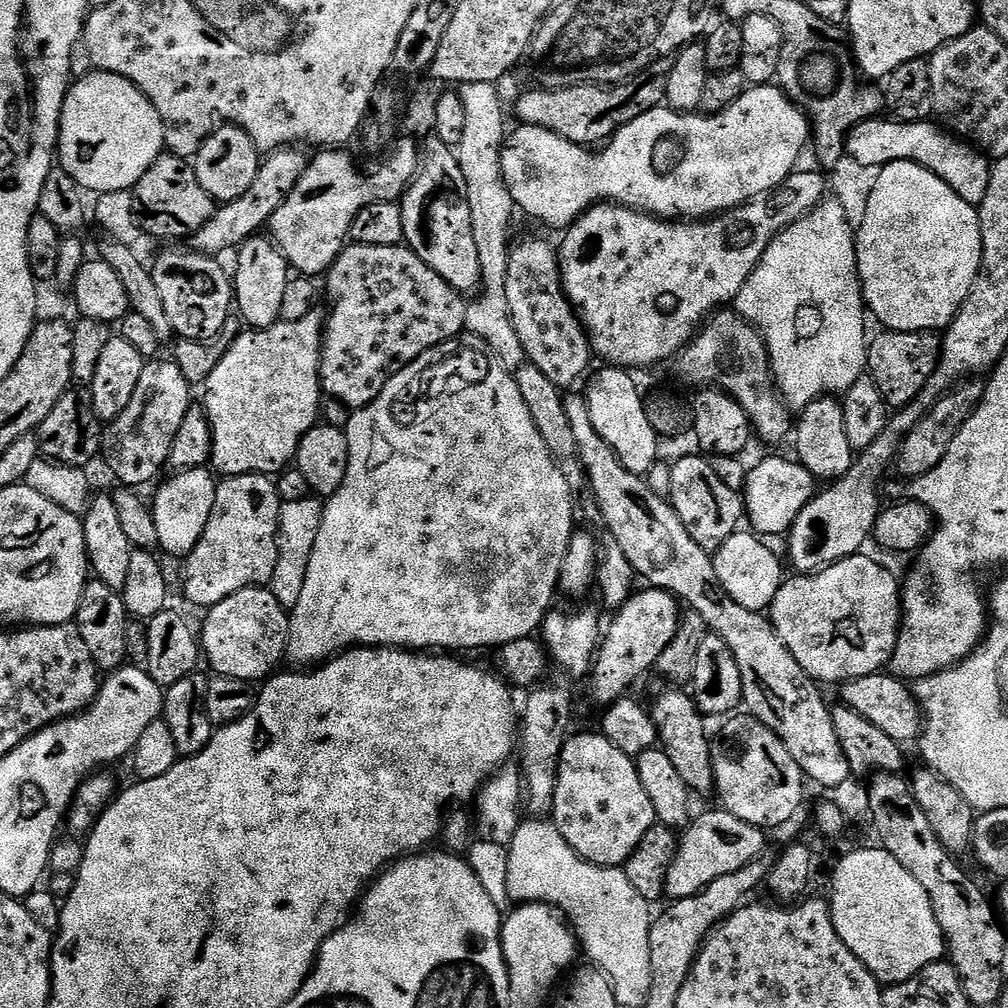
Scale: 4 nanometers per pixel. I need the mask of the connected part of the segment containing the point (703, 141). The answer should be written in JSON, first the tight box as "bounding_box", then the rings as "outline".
{"bounding_box":[500,84,810,230],"outline":[[[761,84],[752,86],[745,90],[733,104],[726,110],[722,110],[713,116],[705,116],[696,112],[675,112],[674,109],[661,106],[634,118],[626,126],[622,126],[603,145],[604,152],[600,150],[589,150],[583,144],[575,144],[558,134],[554,134],[545,128],[520,124],[516,129],[507,133],[504,149],[500,152],[502,158],[502,178],[510,190],[510,198],[515,202],[517,209],[528,216],[533,216],[536,220],[541,220],[548,228],[560,228],[567,230],[588,211],[589,208],[601,202],[615,202],[623,204],[626,208],[634,208],[641,212],[649,213],[657,218],[711,218],[723,213],[730,212],[740,204],[748,204],[752,200],[757,200],[760,196],[766,196],[769,192],[776,191],[780,183],[788,177],[791,172],[797,171],[800,155],[804,152],[804,147],[810,144],[810,125],[808,117],[789,96],[772,84]]]}

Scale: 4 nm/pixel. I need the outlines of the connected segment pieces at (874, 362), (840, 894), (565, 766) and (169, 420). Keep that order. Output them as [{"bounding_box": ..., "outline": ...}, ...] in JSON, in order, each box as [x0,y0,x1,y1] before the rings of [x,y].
[{"bounding_box":[867,331,941,410],"outline":[[[881,331],[881,336],[872,336],[868,346],[867,375],[878,386],[882,398],[893,409],[899,410],[905,404],[916,400],[934,374],[940,361],[941,337],[936,332],[893,332]]]},{"bounding_box":[830,847,945,985],"outline":[[[882,847],[856,848],[837,862],[832,872],[830,907],[838,938],[850,946],[852,953],[873,972],[881,985],[906,982],[906,978],[918,974],[926,966],[939,964],[945,959],[942,926],[938,926],[938,918],[934,918],[934,906],[930,906],[926,890],[922,890],[921,884],[898,863],[898,858]]]},{"bounding_box":[550,732,658,868],"outline":[[[584,732],[581,736],[569,735],[568,741],[564,743],[550,819],[562,838],[566,838],[566,842],[582,859],[598,866],[619,868],[630,858],[630,854],[634,854],[646,830],[653,828],[658,821],[654,805],[650,803],[646,789],[642,786],[642,778],[638,778],[635,759],[622,754],[622,750],[618,750],[618,746],[614,746],[614,742],[607,740],[604,735],[593,732]]]},{"bounding_box":[102,358,193,486],"outline":[[[156,358],[151,362],[145,363],[144,369],[142,370],[142,378],[138,378],[138,386],[134,389],[134,395],[131,396],[130,403],[126,405],[126,410],[122,410],[122,414],[118,414],[118,418],[107,425],[106,431],[102,436],[102,460],[108,463],[109,470],[120,479],[119,483],[121,485],[140,486],[136,484],[148,484],[160,471],[165,471],[168,463],[168,455],[170,454],[170,446],[174,446],[174,438],[178,435],[178,429],[182,427],[182,418],[186,418],[189,407],[193,403],[192,392],[193,389],[186,382],[186,378],[182,378],[182,370],[178,370],[178,366],[172,363],[171,359]]]}]

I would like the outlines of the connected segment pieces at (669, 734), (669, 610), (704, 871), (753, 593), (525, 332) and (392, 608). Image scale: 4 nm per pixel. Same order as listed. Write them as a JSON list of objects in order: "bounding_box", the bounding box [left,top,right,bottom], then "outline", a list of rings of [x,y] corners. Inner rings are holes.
[{"bounding_box":[650,688,716,793],"outline":[[[668,688],[656,696],[656,701],[650,704],[652,721],[656,727],[658,744],[670,758],[672,765],[678,769],[682,782],[686,782],[689,793],[711,793],[716,787],[714,766],[712,765],[712,740],[705,717],[700,715],[696,704],[687,691],[679,692],[676,688]]]},{"bounding_box":[588,586,682,706],"outline":[[[651,586],[645,589],[634,596],[629,595],[617,609],[597,649],[588,683],[592,698],[599,706],[607,706],[620,699],[642,674],[650,667],[654,668],[677,633],[682,615],[680,602],[671,592]]]},{"bounding_box":[664,810,765,900],"outline":[[[723,810],[704,812],[698,816],[683,829],[676,846],[676,857],[666,874],[664,891],[672,900],[690,898],[710,886],[714,878],[722,878],[722,874],[734,874],[751,860],[761,859],[765,855],[765,833],[750,826],[750,822],[742,822],[734,818],[734,814]]]},{"bounding_box":[713,530,784,613],"outline":[[[737,530],[713,553],[714,570],[727,596],[738,606],[758,613],[767,611],[784,581],[782,566],[777,556],[759,535],[748,530]]]},{"bounding_box":[506,238,592,390],"outline":[[[528,238],[511,247],[507,264],[506,298],[515,333],[522,342],[529,363],[538,366],[538,370],[561,390],[569,389],[567,387],[581,377],[582,380],[592,359],[591,344],[564,293],[559,255],[553,245],[551,247],[538,238]]]},{"bounding_box":[286,362,574,666],"outline":[[[499,362],[492,368],[491,375],[488,375],[484,384],[480,388],[472,388],[472,392],[464,392],[464,396],[456,396],[452,404],[444,404],[444,412],[436,416],[436,420],[428,420],[428,424],[420,420],[399,424],[398,416],[388,413],[388,392],[385,388],[374,402],[370,402],[365,408],[355,409],[349,418],[346,429],[348,434],[348,465],[346,466],[346,478],[342,478],[342,486],[333,496],[327,497],[322,514],[322,526],[318,526],[318,539],[314,541],[314,550],[310,554],[310,566],[306,569],[306,582],[302,586],[302,598],[298,598],[298,606],[290,610],[288,618],[288,650],[286,653],[287,663],[308,664],[307,666],[320,666],[338,656],[342,652],[347,652],[350,648],[363,646],[366,648],[403,648],[405,650],[456,650],[452,648],[492,648],[498,650],[503,644],[514,642],[518,638],[532,636],[533,633],[543,625],[544,617],[553,611],[552,599],[558,596],[560,587],[560,575],[562,574],[562,562],[566,559],[567,548],[571,544],[574,533],[574,521],[572,518],[572,487],[562,478],[562,470],[550,458],[550,450],[546,450],[546,442],[542,442],[542,434],[538,434],[538,426],[534,426],[534,418],[530,418],[530,410],[526,410],[526,401],[523,400],[521,392],[518,390],[518,382],[515,375],[509,369],[503,368]]]}]

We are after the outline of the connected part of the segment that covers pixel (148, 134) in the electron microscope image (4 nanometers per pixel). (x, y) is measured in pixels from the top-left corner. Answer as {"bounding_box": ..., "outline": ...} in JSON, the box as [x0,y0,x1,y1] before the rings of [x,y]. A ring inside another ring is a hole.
{"bounding_box":[58,70,165,194],"outline":[[[93,70],[81,76],[69,87],[62,114],[60,115],[60,143],[58,145],[58,164],[78,186],[88,194],[102,192],[126,192],[135,189],[137,182],[154,166],[154,162],[165,151],[164,123],[154,110],[150,98],[126,78]]]}

